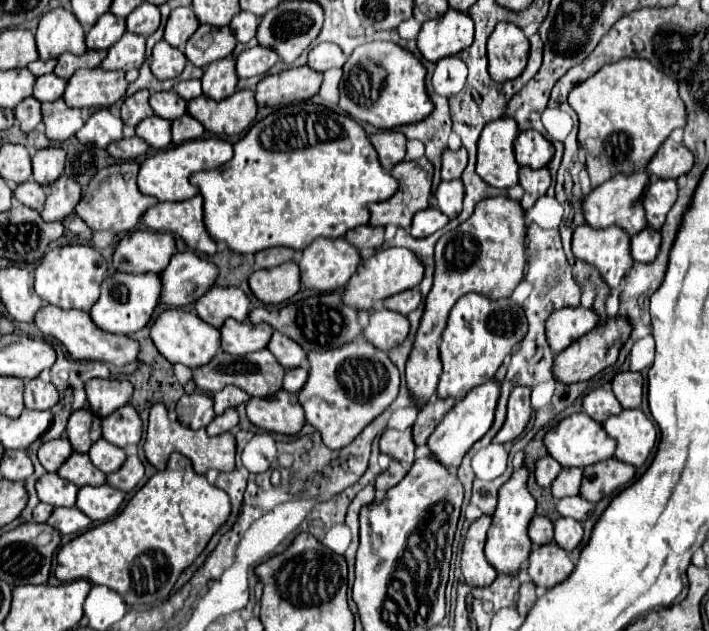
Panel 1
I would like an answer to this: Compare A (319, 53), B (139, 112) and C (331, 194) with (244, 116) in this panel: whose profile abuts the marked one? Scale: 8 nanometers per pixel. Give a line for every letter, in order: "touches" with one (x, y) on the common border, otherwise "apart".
A: apart
B: apart
C: touches (249, 126)

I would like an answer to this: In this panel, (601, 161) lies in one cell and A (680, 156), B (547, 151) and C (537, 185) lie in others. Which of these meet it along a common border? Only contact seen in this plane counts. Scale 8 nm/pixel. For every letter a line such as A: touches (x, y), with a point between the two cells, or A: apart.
A: touches (656, 151)
B: apart
C: apart

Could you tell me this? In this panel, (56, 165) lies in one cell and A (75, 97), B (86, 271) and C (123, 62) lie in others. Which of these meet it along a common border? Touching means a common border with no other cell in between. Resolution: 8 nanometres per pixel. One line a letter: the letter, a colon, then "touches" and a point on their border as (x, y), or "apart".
A: apart
B: apart
C: apart

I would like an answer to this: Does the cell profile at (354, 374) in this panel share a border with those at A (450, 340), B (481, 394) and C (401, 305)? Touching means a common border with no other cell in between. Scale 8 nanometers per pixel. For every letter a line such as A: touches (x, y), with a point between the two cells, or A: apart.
A: apart
B: apart
C: apart

